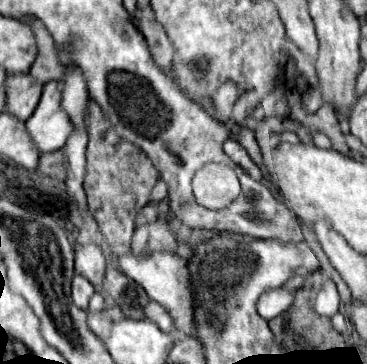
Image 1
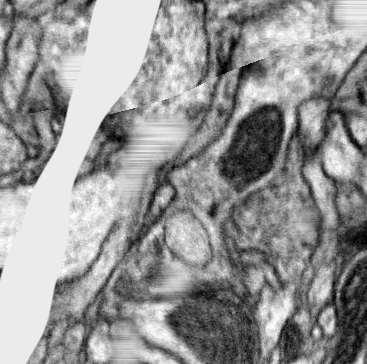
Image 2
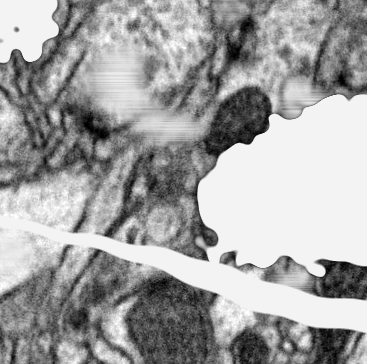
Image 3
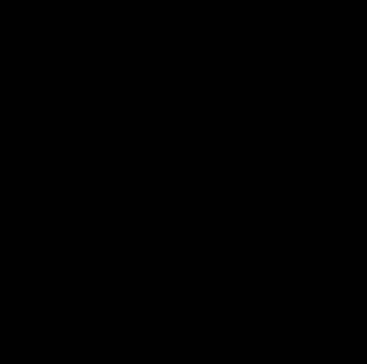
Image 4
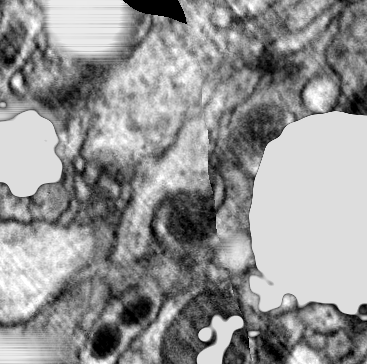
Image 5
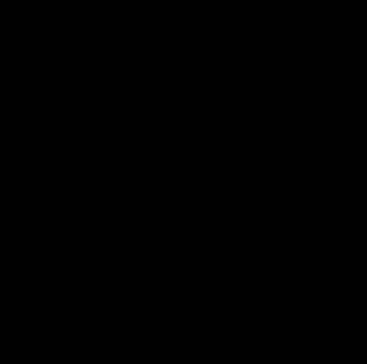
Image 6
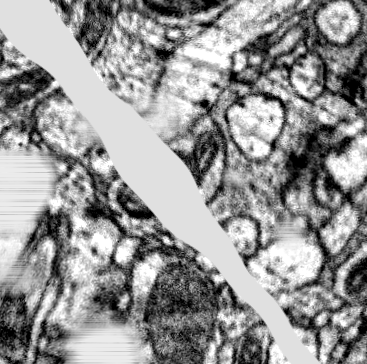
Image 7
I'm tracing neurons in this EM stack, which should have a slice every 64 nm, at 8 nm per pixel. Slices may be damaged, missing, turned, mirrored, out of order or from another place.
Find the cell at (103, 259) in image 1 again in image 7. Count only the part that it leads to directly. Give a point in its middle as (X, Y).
(345, 223)

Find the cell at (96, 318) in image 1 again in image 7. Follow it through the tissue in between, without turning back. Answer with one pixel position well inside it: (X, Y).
(343, 319)

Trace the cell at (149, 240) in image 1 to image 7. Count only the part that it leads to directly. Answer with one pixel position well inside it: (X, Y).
(240, 236)

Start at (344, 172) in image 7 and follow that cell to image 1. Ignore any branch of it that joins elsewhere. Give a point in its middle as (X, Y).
(48, 127)

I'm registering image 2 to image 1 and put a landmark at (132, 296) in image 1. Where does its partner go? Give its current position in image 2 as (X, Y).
(290, 335)

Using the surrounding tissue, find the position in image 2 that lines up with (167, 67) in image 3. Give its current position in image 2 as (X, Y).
(169, 88)

